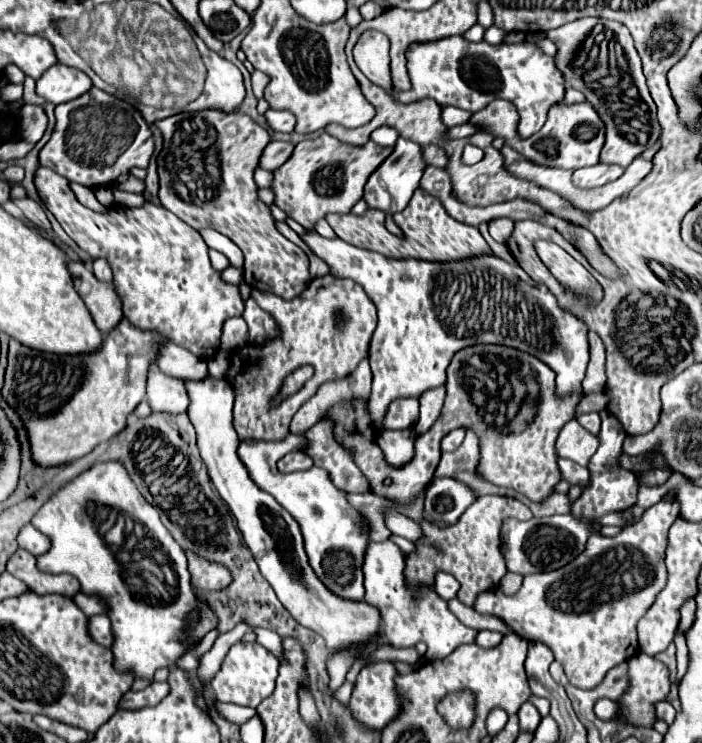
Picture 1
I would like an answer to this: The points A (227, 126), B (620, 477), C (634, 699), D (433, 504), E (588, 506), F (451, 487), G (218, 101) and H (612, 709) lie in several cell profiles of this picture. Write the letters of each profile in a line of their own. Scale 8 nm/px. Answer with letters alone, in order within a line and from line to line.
A
B E
C
D F
G
H

